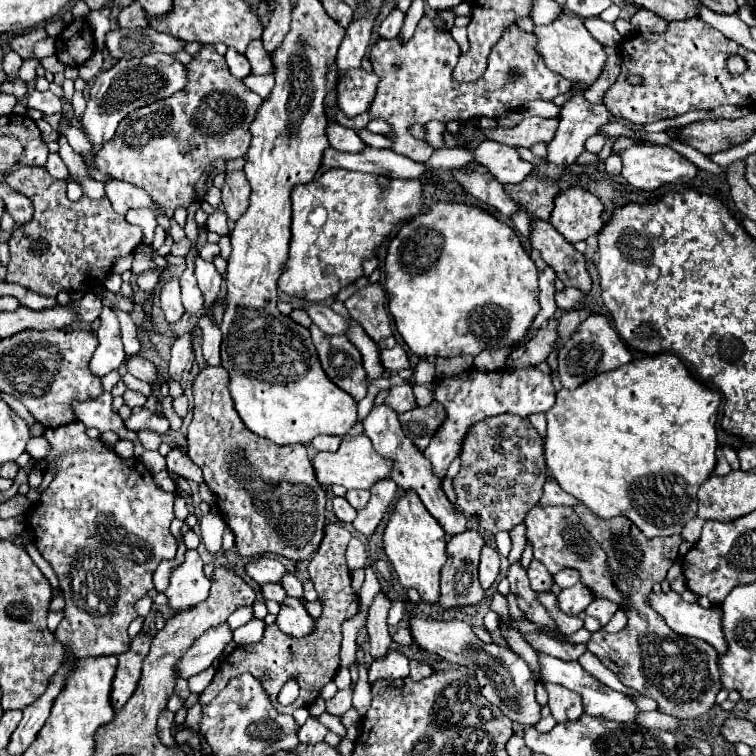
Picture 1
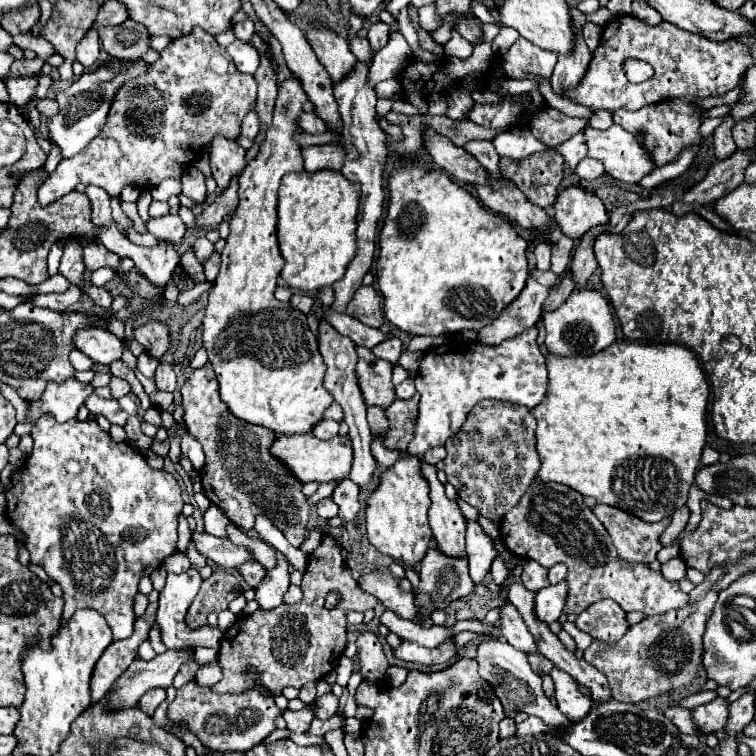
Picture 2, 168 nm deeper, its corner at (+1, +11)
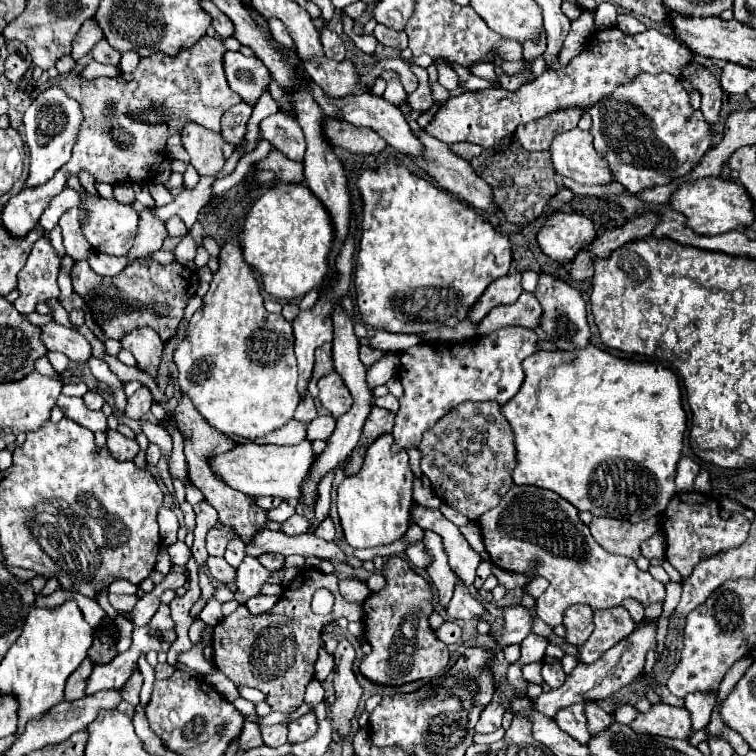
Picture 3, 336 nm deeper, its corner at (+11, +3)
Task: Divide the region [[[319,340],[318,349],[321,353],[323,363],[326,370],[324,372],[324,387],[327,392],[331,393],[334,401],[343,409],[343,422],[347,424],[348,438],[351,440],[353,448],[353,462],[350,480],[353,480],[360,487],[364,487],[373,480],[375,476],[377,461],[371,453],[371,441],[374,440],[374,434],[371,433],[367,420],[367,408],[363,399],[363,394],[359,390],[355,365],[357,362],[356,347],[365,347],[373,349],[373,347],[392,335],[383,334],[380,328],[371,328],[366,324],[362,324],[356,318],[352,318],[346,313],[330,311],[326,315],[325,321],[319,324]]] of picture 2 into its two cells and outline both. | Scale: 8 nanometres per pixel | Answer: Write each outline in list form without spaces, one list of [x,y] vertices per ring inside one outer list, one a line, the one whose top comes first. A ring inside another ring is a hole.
[[[330,311],[328,315],[326,315],[325,321],[332,324],[333,328],[343,336],[347,336],[347,338],[353,340],[356,347],[373,349],[375,345],[388,338],[392,338],[390,333],[383,334],[380,328],[371,328],[371,326],[362,324],[359,320],[352,318],[352,316],[346,313]]]
[[[321,321],[319,324],[318,349],[321,353],[326,370],[324,372],[324,387],[331,393],[334,401],[343,409],[343,422],[347,424],[348,438],[351,440],[353,448],[353,462],[350,480],[353,480],[360,487],[364,487],[373,480],[375,476],[377,461],[371,453],[371,441],[374,440],[374,434],[371,433],[367,420],[367,408],[363,399],[363,394],[359,390],[355,365],[357,362],[356,344],[353,340],[339,333],[333,325],[327,321]]]

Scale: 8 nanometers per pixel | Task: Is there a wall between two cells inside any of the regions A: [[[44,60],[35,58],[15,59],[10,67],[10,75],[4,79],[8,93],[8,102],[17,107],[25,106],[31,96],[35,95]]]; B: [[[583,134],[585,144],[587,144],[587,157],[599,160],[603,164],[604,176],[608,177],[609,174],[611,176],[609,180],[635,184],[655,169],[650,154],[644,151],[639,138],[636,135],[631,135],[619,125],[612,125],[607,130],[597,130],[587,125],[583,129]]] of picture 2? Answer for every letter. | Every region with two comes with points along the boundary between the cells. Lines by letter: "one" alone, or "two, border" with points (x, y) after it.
A: two, border (10, 75), (24, 76), (38, 75)
B: one

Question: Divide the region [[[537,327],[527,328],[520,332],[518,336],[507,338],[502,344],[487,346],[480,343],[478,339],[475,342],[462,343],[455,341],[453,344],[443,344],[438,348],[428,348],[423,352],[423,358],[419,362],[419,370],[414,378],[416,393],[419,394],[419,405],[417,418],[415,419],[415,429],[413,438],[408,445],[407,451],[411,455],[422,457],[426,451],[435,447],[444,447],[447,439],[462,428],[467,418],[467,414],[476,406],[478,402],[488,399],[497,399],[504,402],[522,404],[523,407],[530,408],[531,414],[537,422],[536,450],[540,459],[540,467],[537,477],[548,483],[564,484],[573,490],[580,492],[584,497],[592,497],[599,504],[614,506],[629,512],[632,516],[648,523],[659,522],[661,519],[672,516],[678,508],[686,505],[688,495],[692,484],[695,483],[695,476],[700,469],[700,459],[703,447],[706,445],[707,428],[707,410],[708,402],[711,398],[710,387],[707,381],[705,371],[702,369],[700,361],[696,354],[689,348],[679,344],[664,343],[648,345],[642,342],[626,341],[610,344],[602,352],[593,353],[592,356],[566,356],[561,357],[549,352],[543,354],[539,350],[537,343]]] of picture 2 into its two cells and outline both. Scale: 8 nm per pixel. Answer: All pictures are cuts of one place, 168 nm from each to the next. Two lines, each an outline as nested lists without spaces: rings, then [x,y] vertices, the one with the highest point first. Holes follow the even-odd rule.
[[[533,326],[495,346],[487,346],[476,339],[475,342],[468,344],[455,341],[453,344],[443,344],[438,348],[425,350],[419,362],[419,370],[416,371],[417,376],[414,378],[416,393],[420,399],[413,438],[407,451],[411,455],[422,457],[422,454],[430,449],[444,447],[447,439],[451,439],[451,436],[462,428],[471,409],[483,400],[497,399],[522,404],[523,407],[530,409],[542,403],[548,389],[548,370],[545,358],[539,350],[537,338],[537,327]]]
[[[626,341],[610,344],[602,352],[593,353],[592,356],[566,356],[561,357],[549,352],[544,355],[548,370],[548,389],[542,403],[531,408],[531,414],[537,422],[536,450],[540,459],[537,477],[548,483],[564,484],[580,492],[584,497],[592,497],[599,504],[614,506],[629,512],[632,516],[648,523],[659,522],[661,519],[672,516],[678,508],[686,505],[695,476],[700,469],[700,459],[703,447],[706,445],[707,410],[711,398],[710,387],[705,371],[702,369],[696,354],[689,348],[679,344],[664,343],[648,345],[642,342]]]

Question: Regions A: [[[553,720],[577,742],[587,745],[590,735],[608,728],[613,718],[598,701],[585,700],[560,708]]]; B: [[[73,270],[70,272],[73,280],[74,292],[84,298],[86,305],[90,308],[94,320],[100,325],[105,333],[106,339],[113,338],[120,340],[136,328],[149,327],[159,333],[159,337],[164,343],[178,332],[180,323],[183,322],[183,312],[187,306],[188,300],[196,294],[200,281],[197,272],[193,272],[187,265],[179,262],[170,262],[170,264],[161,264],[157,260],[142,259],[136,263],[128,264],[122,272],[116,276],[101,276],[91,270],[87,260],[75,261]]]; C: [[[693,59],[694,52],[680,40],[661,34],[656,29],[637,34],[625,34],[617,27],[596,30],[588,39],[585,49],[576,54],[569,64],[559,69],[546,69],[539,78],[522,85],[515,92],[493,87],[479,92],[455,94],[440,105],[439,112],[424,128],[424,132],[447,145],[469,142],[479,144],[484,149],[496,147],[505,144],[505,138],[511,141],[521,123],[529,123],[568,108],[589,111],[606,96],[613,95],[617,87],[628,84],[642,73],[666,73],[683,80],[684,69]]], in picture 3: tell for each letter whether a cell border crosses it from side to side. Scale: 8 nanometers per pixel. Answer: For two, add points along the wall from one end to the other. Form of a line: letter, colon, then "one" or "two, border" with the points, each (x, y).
A: two, border (583, 703), (587, 730), (591, 733)
B: one
C: one

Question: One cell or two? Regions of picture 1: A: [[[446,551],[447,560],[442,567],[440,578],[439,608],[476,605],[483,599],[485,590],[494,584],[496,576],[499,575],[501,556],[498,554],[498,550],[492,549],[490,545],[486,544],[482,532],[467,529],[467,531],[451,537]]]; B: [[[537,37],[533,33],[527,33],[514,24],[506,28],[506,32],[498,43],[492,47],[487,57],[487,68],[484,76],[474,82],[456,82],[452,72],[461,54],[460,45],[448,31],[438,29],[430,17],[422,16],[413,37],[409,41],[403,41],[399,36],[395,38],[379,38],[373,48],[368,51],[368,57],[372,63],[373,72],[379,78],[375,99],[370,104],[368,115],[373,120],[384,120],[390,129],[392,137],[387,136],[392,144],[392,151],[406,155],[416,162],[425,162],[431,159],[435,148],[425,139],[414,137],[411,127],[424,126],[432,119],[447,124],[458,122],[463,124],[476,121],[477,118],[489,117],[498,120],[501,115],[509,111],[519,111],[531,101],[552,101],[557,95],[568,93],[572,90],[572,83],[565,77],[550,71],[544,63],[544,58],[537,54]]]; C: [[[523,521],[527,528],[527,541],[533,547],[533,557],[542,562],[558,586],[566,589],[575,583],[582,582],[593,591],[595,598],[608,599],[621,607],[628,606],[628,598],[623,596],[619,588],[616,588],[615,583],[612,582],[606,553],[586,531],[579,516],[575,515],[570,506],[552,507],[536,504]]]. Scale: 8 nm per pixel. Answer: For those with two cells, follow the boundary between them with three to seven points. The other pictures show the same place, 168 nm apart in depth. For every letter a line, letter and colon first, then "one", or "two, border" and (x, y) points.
A: two, border (486, 545), (480, 551), (477, 570), (480, 586), (484, 590)
B: one
C: two, border (552, 575), (560, 569), (570, 567), (578, 572), (581, 581)

